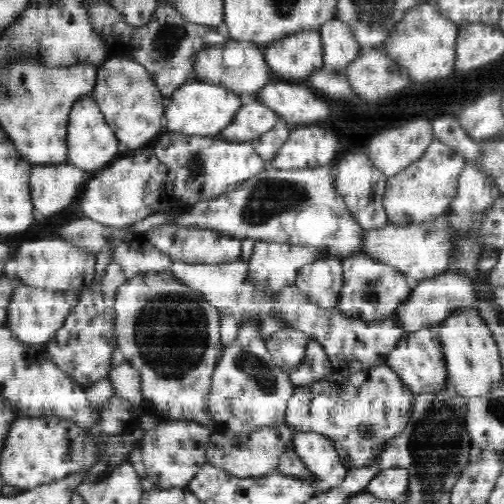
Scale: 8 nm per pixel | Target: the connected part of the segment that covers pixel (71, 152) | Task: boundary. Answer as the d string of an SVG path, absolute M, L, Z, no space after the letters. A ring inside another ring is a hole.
M93 92L83 95L74 103L68 123L68 163L76 164L82 170L96 170L110 164L116 158L119 142L114 130L108 126L103 111L95 101Z

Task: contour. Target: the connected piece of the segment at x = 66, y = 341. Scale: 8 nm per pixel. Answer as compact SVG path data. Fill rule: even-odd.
M87 288L80 294L78 302L72 306L68 318L62 328L56 332L54 339L45 344L48 358L83 389L90 387L98 380L107 378L118 359L116 329L112 322L116 320L116 312L112 305L113 302L108 300L102 292Z

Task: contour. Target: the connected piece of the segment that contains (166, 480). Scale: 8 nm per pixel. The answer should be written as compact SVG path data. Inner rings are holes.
M163 420L145 432L126 460L138 473L144 491L186 487L207 463L206 448L212 429L192 420Z

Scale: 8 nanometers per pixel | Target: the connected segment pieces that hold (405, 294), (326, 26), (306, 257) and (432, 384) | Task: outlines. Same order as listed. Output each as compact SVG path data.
M362 254L348 256L342 260L344 272L343 295L340 296L339 312L364 321L384 321L412 296L410 280L398 273L390 264L384 264Z
M336 18L324 22L318 31L323 41L323 68L343 73L362 49L350 25Z
M258 240L248 266L257 290L280 291L295 285L300 270L322 256L321 248Z
M430 327L420 328L420 331L408 333L387 356L386 365L390 365L400 380L407 385L415 395L433 393L443 390L447 382L446 371L442 364L444 348L441 343L431 340Z

